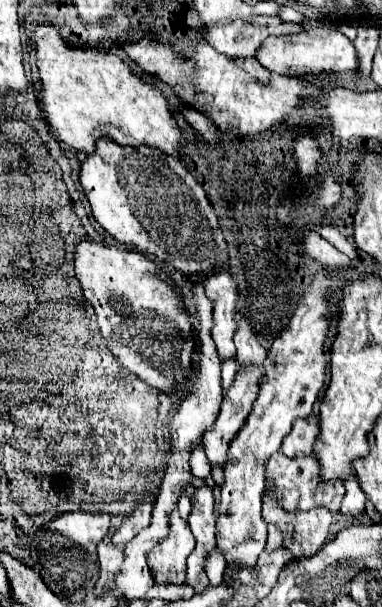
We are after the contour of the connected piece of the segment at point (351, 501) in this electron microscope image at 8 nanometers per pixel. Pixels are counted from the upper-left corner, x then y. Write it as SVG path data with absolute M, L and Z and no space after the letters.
M348 474L344 478L346 484L346 498L344 498L344 506L340 508L340 512L344 516L350 516L354 520L360 520L366 516L366 494L360 490L360 484L356 482L354 474Z

